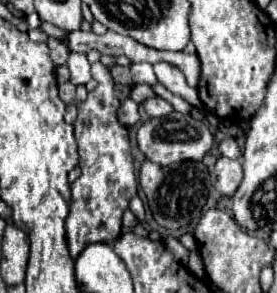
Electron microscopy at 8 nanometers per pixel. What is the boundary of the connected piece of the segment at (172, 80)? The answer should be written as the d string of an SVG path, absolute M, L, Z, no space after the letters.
M157 62L155 64L155 74L157 74L157 80L173 94L185 98L191 106L195 108L203 108L195 88L189 88L187 82L185 82L185 76L179 68L175 68L173 64L167 64L167 62Z

